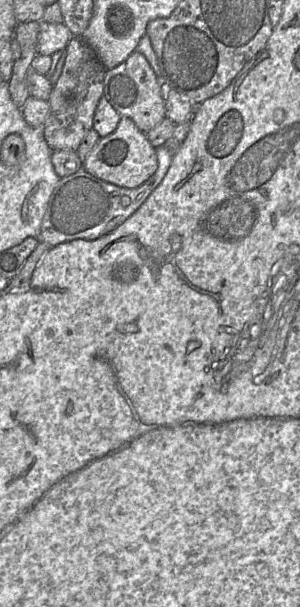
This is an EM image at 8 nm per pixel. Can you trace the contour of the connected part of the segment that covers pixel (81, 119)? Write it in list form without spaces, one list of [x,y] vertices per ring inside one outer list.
[[[73,37],[66,53],[62,74],[49,98],[50,114],[44,127],[45,139],[53,151],[78,150],[82,140],[93,129],[95,111],[104,94],[107,69],[93,48],[82,37]]]

